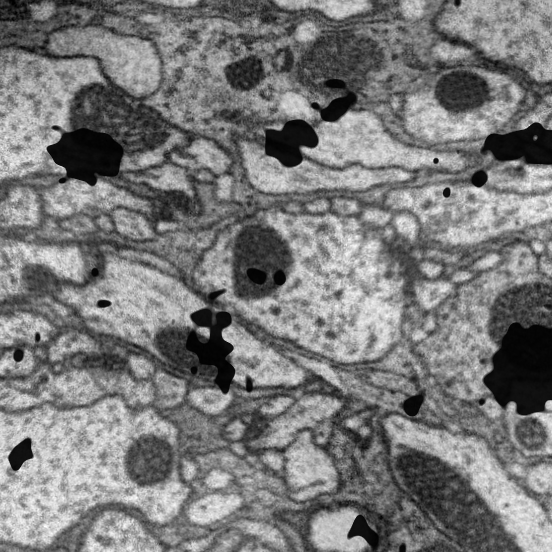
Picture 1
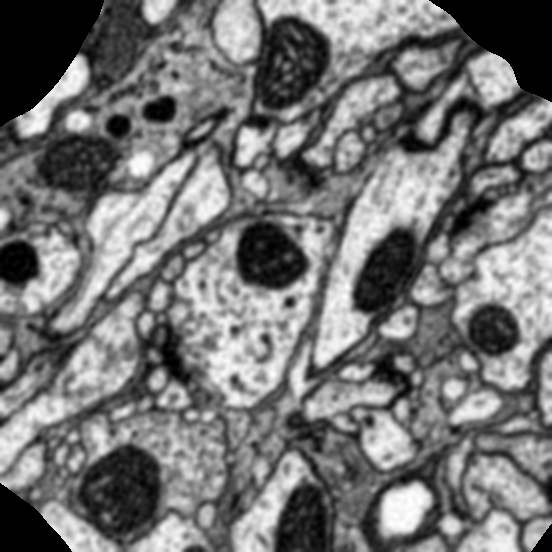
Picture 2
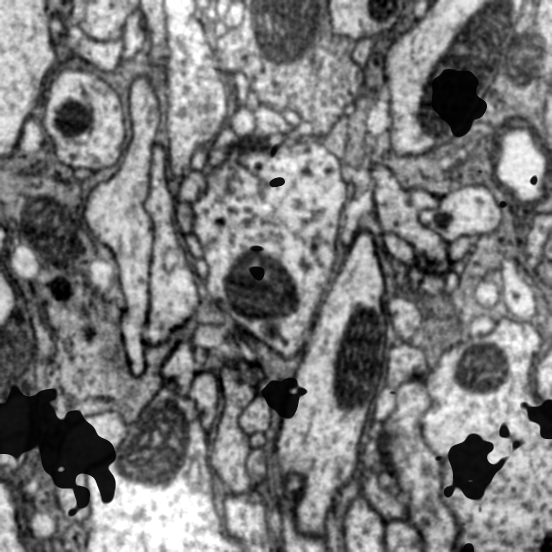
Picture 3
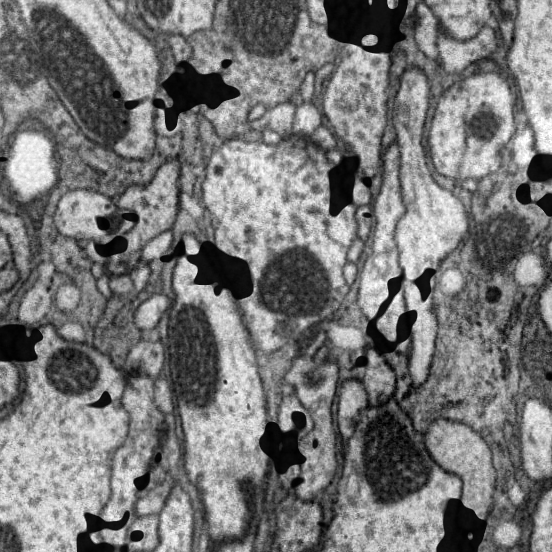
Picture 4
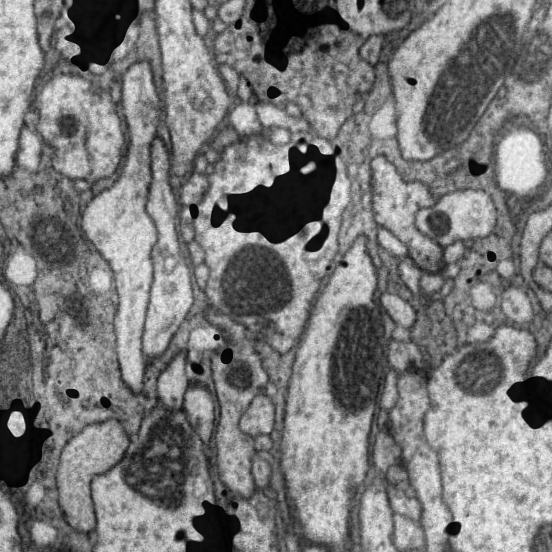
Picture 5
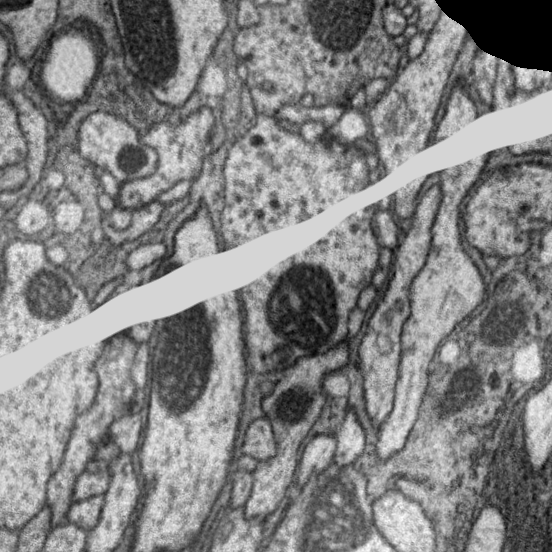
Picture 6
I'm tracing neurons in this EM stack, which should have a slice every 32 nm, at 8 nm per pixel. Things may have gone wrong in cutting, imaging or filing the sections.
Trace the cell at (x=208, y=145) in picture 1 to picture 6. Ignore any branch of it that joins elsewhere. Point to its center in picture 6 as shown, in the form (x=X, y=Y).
(x=351, y=438)

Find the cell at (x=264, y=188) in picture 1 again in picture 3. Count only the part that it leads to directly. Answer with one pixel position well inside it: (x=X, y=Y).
(x=173, y=289)

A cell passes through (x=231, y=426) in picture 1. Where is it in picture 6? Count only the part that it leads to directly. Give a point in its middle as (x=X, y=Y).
(x=119, y=219)

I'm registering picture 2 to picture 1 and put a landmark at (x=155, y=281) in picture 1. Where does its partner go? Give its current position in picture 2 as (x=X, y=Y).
(x=369, y=200)

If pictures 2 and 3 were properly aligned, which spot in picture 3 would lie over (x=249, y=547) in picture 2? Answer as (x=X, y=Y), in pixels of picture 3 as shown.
(x=415, y=48)

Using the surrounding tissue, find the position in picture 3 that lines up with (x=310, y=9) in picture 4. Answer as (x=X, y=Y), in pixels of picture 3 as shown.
(x=241, y=14)

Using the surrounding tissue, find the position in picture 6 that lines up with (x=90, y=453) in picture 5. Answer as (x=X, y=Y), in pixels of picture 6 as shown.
(x=408, y=528)

